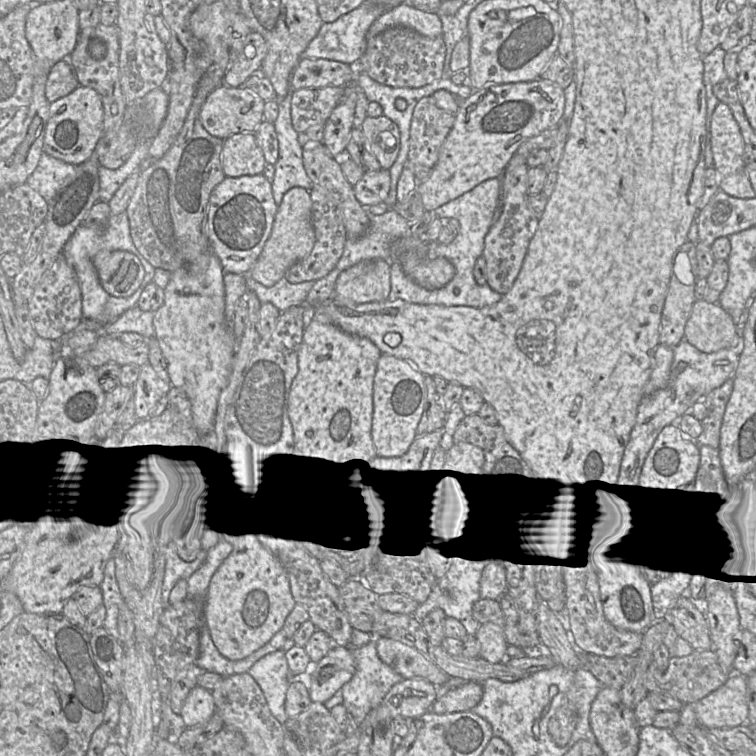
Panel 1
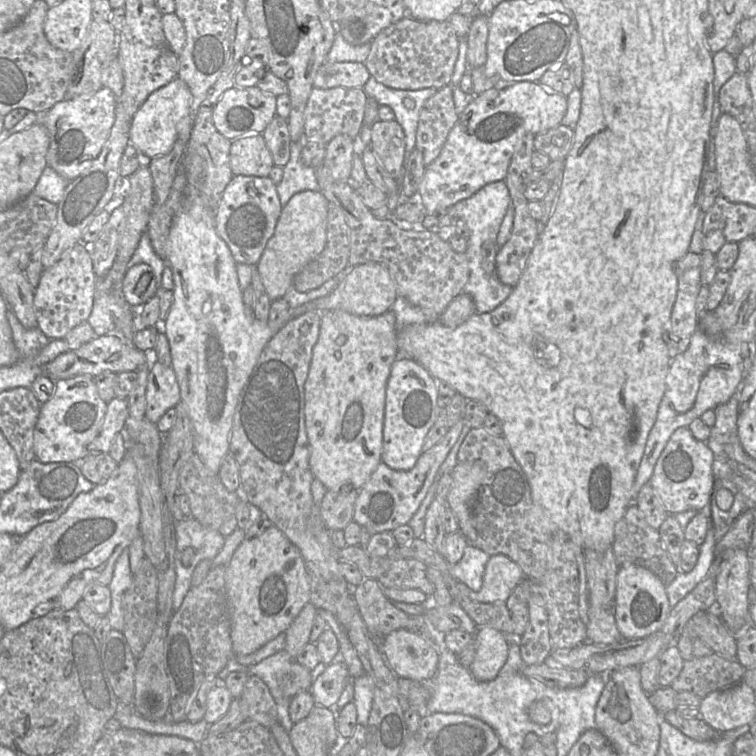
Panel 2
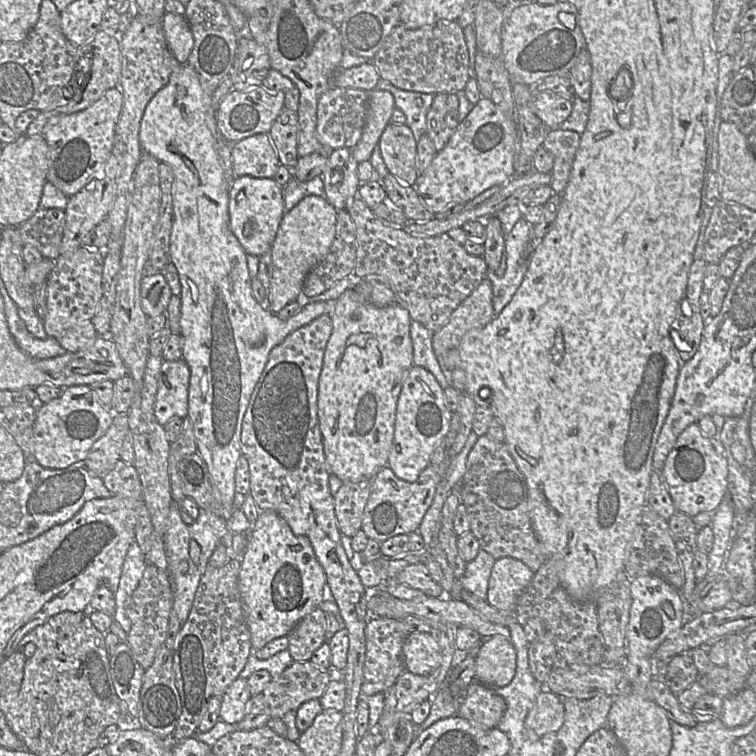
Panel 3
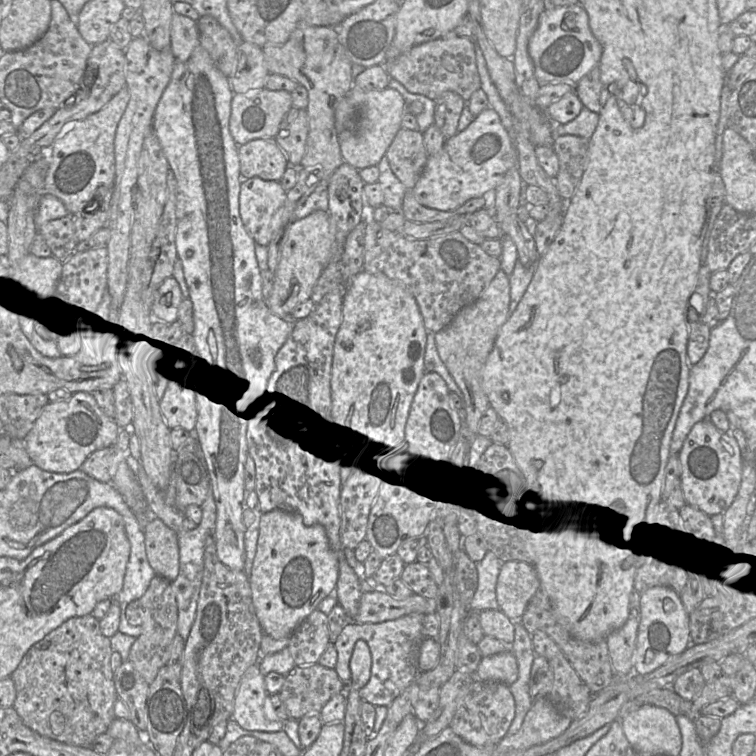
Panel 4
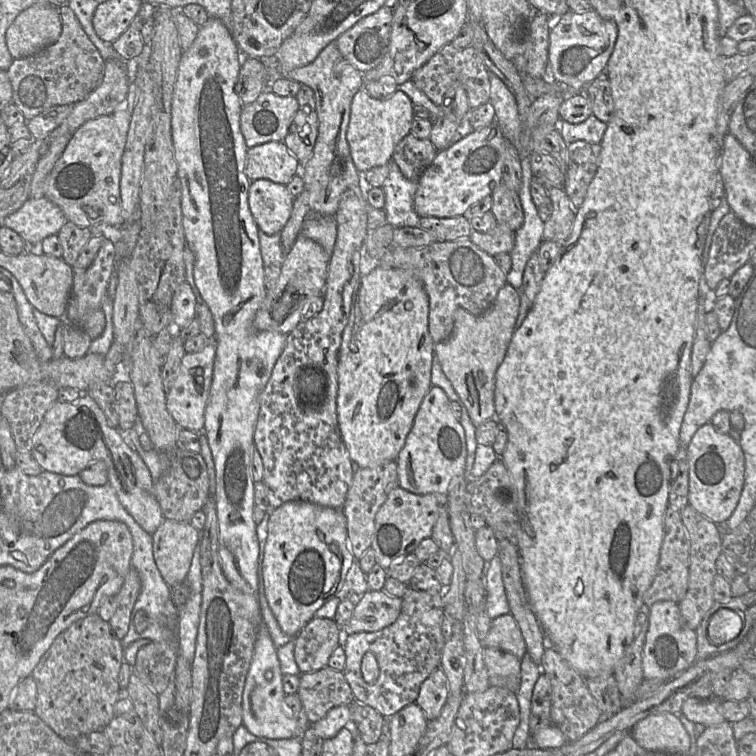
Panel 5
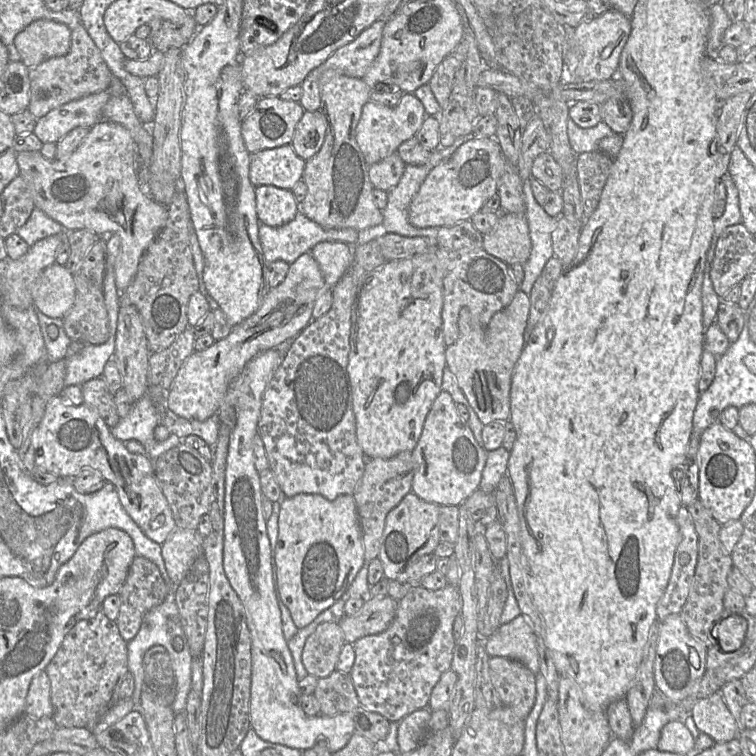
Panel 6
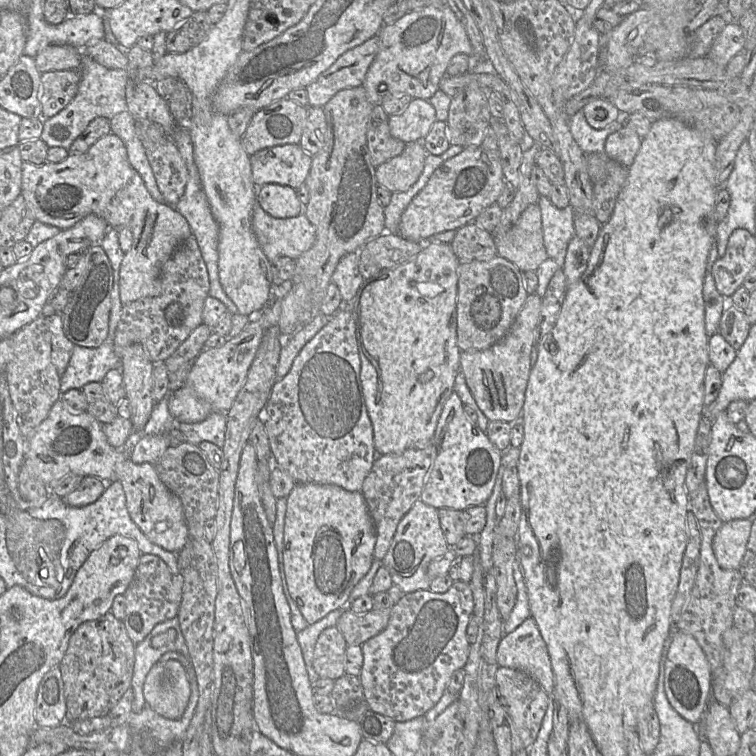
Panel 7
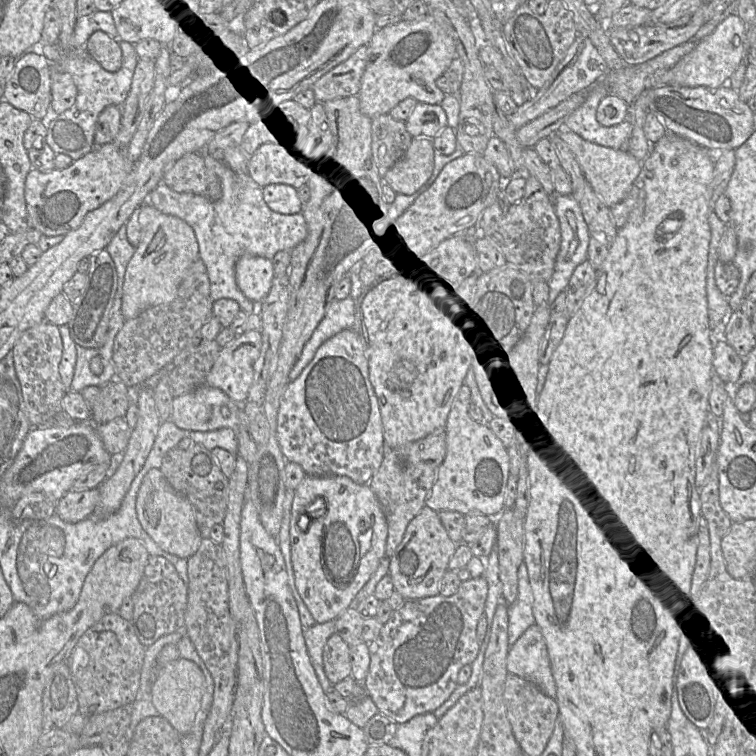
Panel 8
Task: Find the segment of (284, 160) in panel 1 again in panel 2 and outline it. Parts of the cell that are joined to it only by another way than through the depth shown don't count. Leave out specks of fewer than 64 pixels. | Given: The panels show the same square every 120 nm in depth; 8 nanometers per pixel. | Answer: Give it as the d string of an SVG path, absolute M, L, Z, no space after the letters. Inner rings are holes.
M304 140L290 143L290 157L283 167L283 177L276 185L280 204L284 207L290 198L301 191L319 191L315 168L305 165L301 160Z

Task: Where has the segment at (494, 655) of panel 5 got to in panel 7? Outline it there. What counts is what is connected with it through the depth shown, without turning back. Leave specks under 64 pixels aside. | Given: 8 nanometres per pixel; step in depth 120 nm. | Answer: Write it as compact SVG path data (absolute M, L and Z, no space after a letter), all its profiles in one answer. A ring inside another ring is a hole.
M501 666L496 671L496 689L523 745L530 747L547 712L549 695L526 672Z

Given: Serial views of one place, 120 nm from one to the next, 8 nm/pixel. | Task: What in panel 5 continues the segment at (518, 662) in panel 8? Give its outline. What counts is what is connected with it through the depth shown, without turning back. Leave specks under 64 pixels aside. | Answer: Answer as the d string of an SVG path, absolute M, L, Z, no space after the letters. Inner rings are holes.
M511 613L492 619L483 646L499 648L517 656L519 659L527 653L522 632Z

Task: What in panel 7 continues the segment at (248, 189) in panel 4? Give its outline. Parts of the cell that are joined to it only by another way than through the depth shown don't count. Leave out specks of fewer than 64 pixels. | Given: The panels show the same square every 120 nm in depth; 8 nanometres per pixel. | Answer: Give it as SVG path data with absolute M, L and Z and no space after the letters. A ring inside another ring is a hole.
M265 184L257 189L257 202L274 218L296 217L305 212L296 190L280 184Z

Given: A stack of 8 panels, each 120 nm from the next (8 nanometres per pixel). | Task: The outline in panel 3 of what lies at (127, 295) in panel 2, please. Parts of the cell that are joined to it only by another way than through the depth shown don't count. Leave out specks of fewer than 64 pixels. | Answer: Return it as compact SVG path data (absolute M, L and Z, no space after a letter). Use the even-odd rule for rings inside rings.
M163 273L146 275L141 280L141 307L148 316L165 314L173 295Z

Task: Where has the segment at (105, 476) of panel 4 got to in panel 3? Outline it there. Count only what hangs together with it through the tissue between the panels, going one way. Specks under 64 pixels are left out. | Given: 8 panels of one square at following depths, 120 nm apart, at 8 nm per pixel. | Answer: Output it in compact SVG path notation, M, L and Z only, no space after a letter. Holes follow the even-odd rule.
M114 414L111 426L93 443L83 466L102 479L120 460L120 450L129 432L127 414Z

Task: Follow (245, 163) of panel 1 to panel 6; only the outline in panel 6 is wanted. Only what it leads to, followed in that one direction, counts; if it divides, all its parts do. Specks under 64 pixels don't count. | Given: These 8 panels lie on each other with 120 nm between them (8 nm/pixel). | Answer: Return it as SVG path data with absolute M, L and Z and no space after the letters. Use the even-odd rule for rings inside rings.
M290 144L260 150L250 154L249 178L254 186L273 185L291 190L302 179L305 161Z

